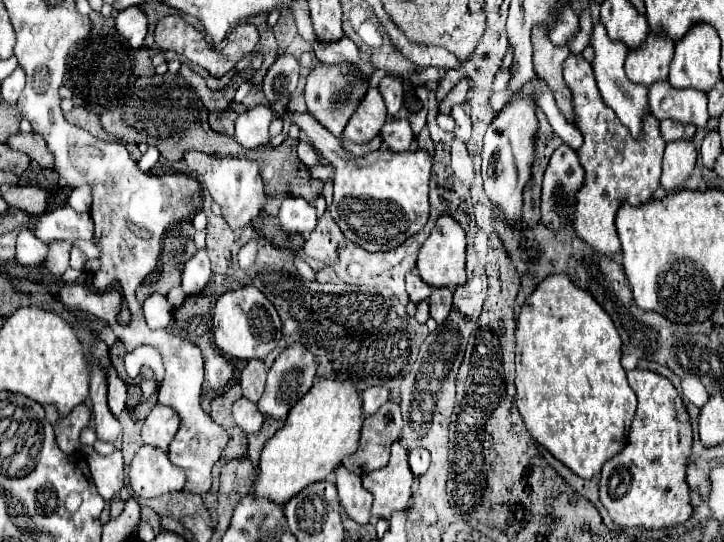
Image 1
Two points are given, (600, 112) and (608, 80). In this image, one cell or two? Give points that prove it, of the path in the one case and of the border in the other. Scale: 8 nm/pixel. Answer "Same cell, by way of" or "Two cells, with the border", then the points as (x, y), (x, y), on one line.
Two cells, with the border (591, 63), (597, 86), (605, 104), (615, 111), (617, 118), (633, 135)

